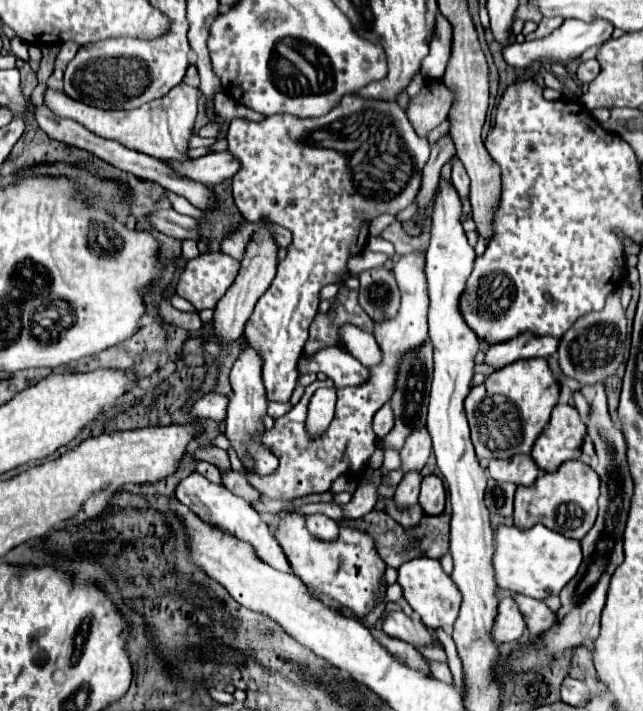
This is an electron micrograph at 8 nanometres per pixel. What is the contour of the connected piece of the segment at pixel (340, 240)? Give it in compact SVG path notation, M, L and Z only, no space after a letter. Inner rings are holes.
M346 95L328 115L316 119L296 119L294 115L268 115L258 123L250 119L232 119L226 139L228 151L240 161L240 169L232 177L232 187L242 217L254 223L268 221L282 225L292 233L292 243L286 247L286 259L278 263L276 277L256 303L244 333L248 341L262 341L266 343L264 347L272 347L272 361L264 379L268 377L268 381L272 381L272 401L288 401L298 379L296 361L300 349L294 351L290 349L290 343L284 341L302 341L304 349L310 323L318 311L320 289L328 283L344 281L348 259L366 247L368 225L374 217L382 213L396 215L414 201L430 147L426 139L416 135L396 101L358 99L358 95Z

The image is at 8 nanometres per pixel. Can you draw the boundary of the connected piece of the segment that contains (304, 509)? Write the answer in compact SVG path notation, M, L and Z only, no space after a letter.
M334 502L307 504L299 508L295 508L294 506L285 508L285 511L292 510L295 510L303 515L323 513L335 521L340 521L344 518L342 510Z

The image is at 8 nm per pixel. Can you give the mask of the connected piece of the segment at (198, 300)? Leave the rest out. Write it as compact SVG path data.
M206 253L188 261L176 293L190 301L196 311L214 309L238 275L240 263L224 253Z

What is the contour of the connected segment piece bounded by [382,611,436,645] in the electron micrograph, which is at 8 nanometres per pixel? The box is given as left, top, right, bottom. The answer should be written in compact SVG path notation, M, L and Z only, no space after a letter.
M392 611L382 621L382 631L390 637L402 639L406 643L422 643L422 645L436 645L432 643L432 637L428 635L428 629L420 621L412 621L402 611Z

